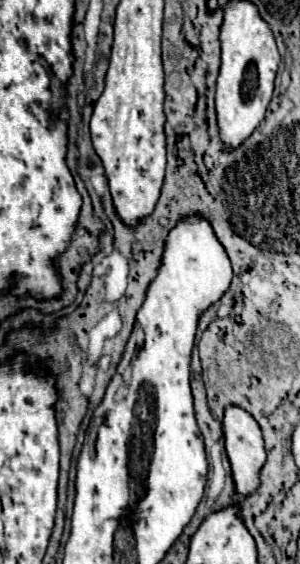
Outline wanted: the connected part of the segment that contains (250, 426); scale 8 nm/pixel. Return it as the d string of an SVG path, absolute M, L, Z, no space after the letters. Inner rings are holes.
M230 405L224 409L224 439L226 439L226 453L230 459L230 467L232 467L232 481L234 481L234 491L238 495L250 495L260 487L260 471L266 463L266 447L264 447L264 437L262 437L262 429L256 423L256 419L252 417L252 413L248 413L246 409L238 407L238 405Z

